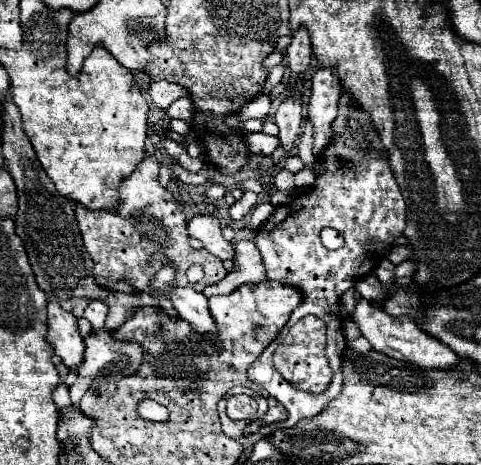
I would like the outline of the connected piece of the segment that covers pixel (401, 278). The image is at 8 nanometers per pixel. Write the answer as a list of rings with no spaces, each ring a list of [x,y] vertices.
[[[404,261],[396,267],[396,287],[400,285],[410,285],[414,279],[414,271],[416,271],[416,263],[412,261]]]

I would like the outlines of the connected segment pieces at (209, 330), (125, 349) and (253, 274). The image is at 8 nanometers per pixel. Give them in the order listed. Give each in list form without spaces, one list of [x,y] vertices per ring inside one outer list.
[[[172,287],[170,289],[170,301],[172,301],[174,309],[178,311],[178,315],[194,327],[194,331],[200,331],[200,335],[204,335],[212,341],[218,339],[214,319],[208,311],[208,301],[202,293],[196,293],[194,289]]]
[[[92,301],[86,307],[84,317],[92,325],[92,335],[88,339],[84,339],[86,353],[84,353],[82,365],[78,367],[78,377],[90,379],[90,381],[118,381],[120,377],[126,377],[126,375],[132,375],[134,371],[138,371],[138,367],[142,363],[142,351],[138,351],[138,343],[114,343],[114,339],[110,339],[110,331],[104,329],[106,303]]]
[[[240,241],[238,249],[236,249],[236,269],[226,273],[226,277],[222,281],[208,285],[202,293],[206,297],[228,295],[244,283],[260,283],[264,279],[266,279],[266,271],[262,267],[258,249],[254,247],[252,241]]]

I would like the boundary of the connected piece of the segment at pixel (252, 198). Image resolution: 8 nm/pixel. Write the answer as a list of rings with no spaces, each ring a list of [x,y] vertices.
[[[244,191],[244,195],[230,207],[230,219],[234,219],[234,221],[244,219],[252,211],[256,201],[258,201],[258,195],[254,191]]]

